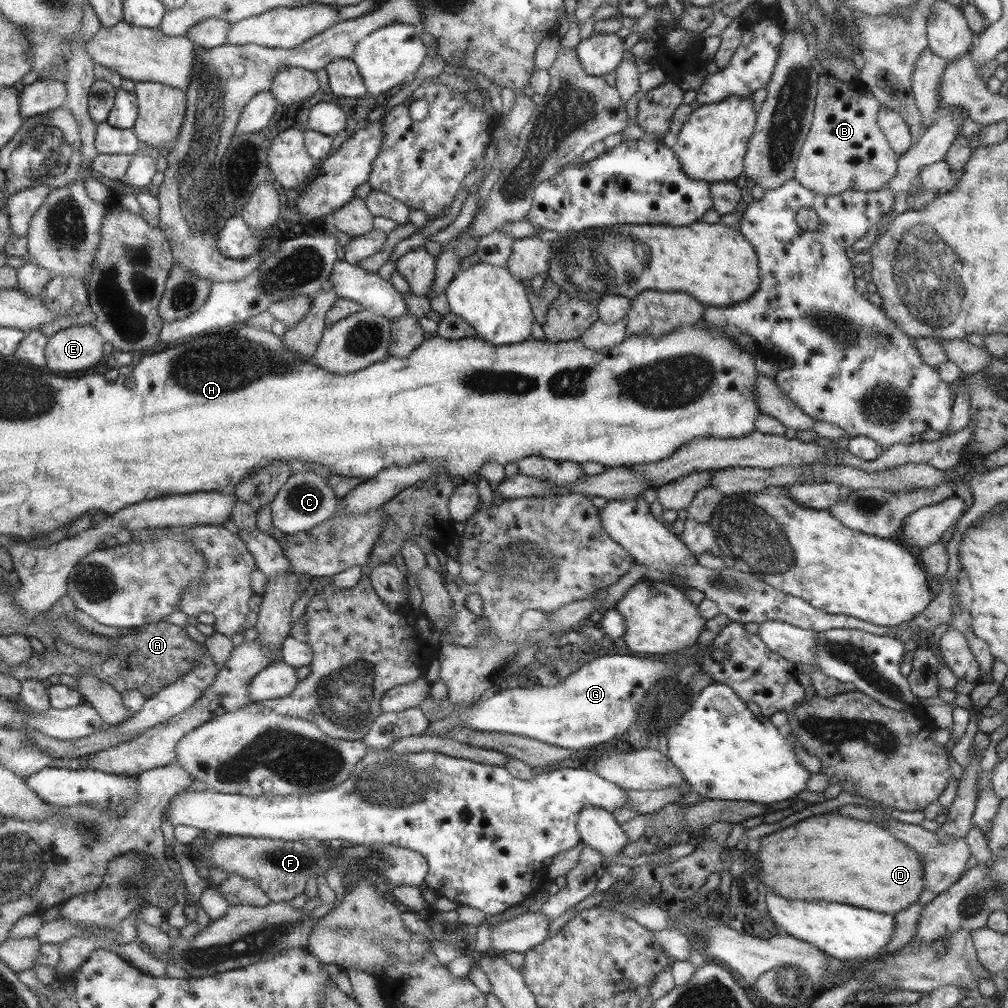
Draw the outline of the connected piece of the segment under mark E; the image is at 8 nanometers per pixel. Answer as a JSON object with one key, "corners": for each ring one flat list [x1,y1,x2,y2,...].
{"corners":[[93,323,72,325,50,337,46,366,53,370,85,370,103,358,106,338]]}

